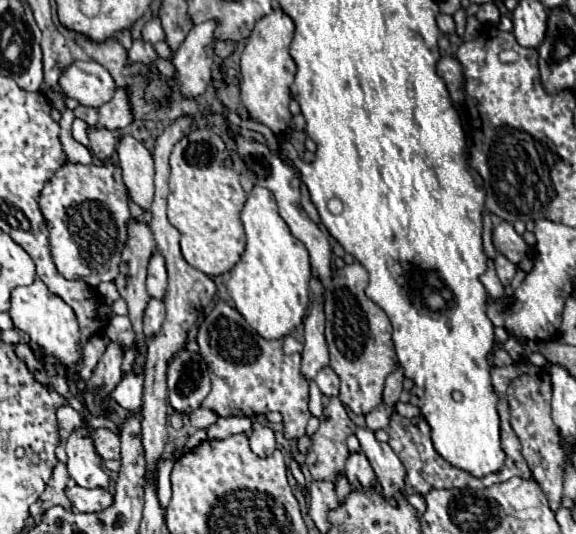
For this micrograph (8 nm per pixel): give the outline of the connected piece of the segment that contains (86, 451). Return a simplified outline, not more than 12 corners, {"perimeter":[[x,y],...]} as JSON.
{"perimeter":[[91,426],[65,440],[67,472],[83,488],[109,486]]}

